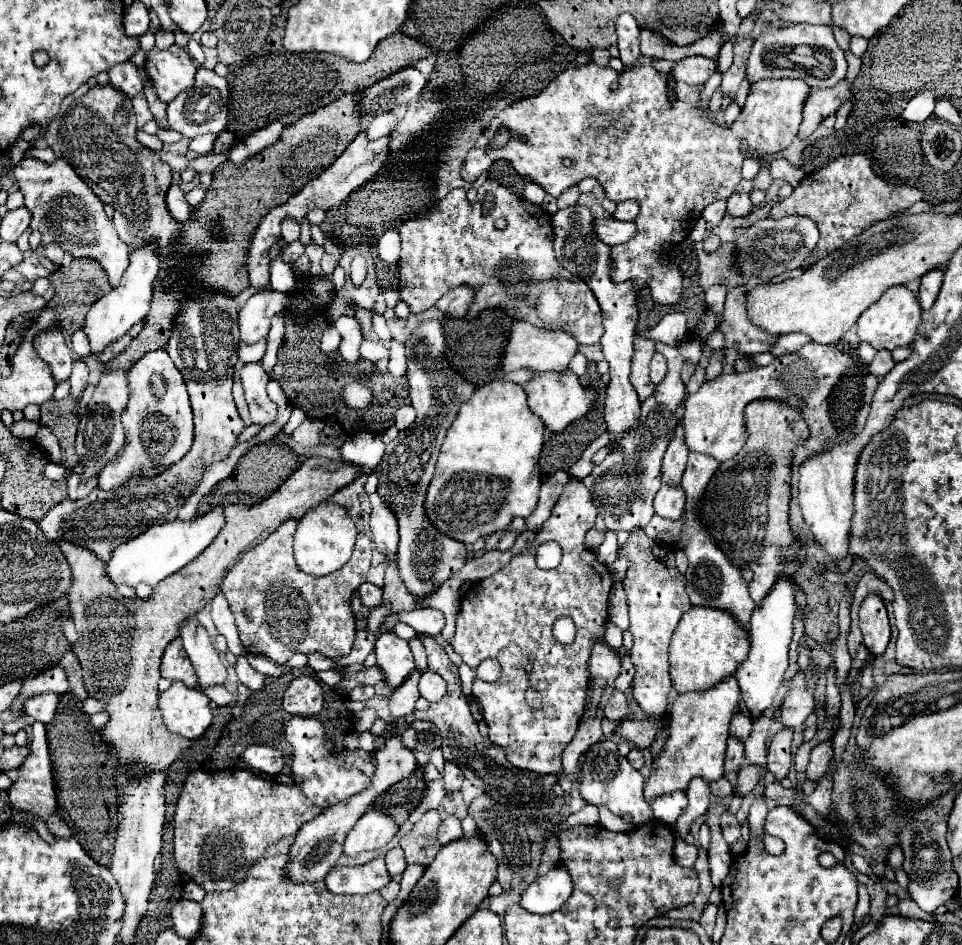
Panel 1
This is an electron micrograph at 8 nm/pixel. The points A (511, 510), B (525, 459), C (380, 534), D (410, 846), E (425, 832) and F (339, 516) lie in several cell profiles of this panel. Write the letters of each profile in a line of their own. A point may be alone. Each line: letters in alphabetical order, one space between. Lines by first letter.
A B
C
D E
F

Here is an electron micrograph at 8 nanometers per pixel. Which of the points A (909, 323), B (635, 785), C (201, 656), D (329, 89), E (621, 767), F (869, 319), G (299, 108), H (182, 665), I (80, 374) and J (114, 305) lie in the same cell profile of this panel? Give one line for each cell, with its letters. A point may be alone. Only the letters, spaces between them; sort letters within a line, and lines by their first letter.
A F
B E
C
D G
H
I
J

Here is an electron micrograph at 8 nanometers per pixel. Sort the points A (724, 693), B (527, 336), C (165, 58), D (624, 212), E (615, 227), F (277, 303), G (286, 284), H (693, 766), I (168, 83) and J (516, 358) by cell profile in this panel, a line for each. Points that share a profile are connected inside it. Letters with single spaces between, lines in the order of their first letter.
A H
B J
C I
D
E
F
G

